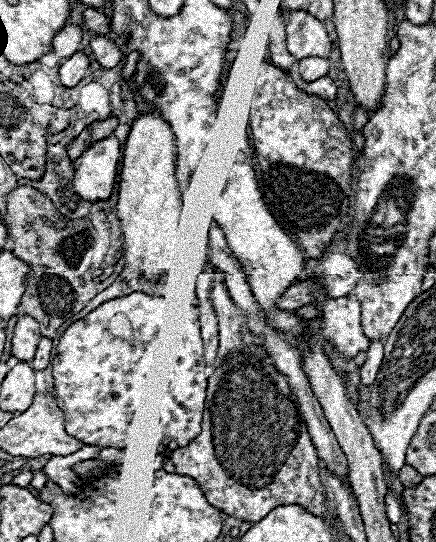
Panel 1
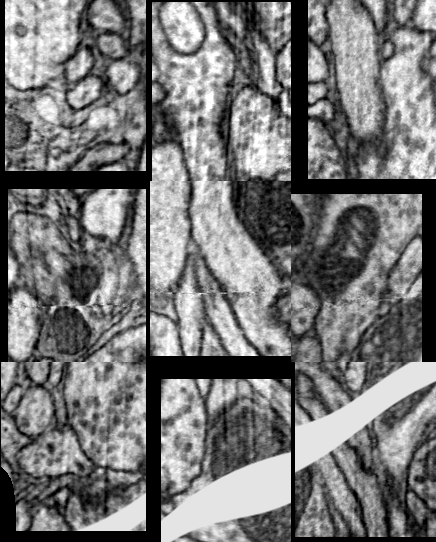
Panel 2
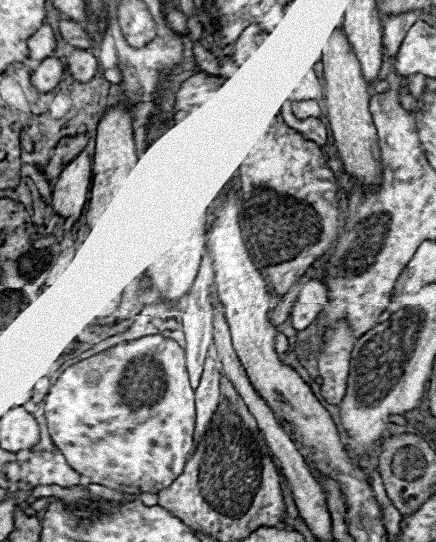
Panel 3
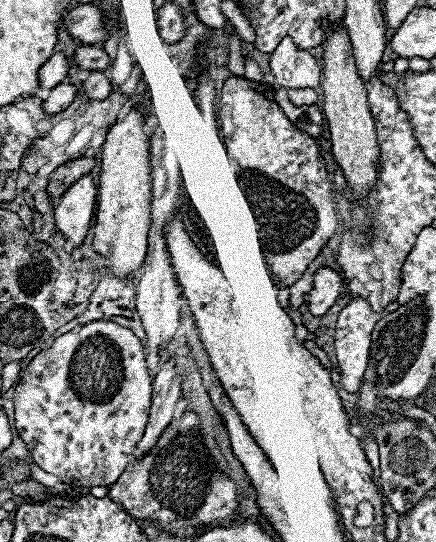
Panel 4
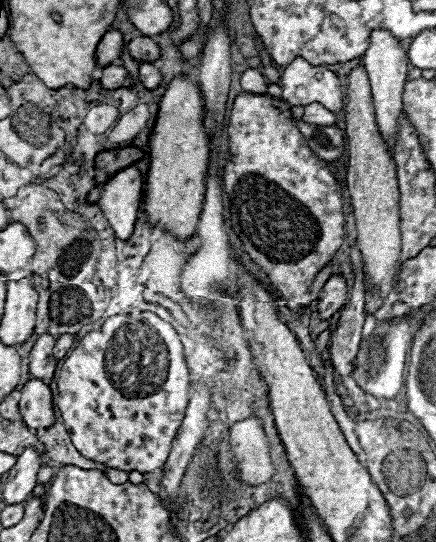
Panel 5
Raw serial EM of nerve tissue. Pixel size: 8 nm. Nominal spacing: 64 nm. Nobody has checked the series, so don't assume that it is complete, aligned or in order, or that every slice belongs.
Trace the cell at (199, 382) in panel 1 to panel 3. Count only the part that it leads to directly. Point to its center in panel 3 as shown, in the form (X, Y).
(132, 442)

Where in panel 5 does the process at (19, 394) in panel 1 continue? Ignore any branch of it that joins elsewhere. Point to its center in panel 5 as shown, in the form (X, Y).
(36, 406)

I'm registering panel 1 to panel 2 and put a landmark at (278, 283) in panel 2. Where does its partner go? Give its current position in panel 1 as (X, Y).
(302, 267)

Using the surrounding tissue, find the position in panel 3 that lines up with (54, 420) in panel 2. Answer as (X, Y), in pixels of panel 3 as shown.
(32, 436)

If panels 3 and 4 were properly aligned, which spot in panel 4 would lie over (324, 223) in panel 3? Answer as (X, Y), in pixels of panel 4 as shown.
(318, 211)

